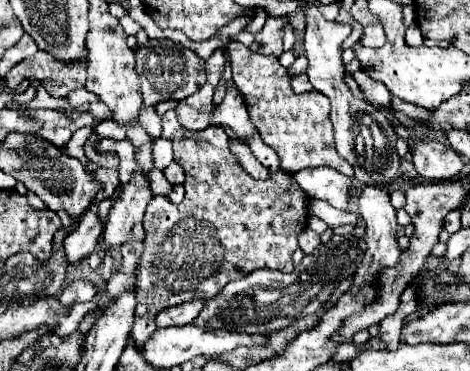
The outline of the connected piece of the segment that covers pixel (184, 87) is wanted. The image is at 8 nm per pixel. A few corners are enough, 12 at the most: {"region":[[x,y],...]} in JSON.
{"region":[[173,40],[137,50],[145,104],[183,100],[205,82],[203,58]]}

